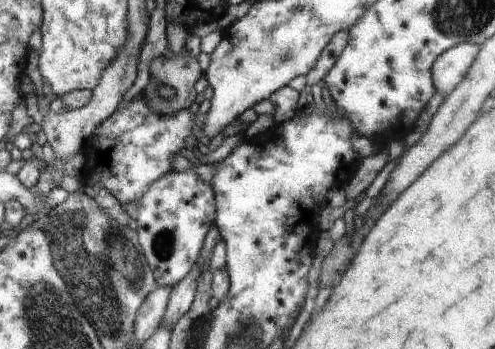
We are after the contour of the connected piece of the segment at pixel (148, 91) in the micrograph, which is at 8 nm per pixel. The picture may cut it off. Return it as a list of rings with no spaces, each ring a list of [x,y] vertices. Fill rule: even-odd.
[[[184,49],[176,57],[156,57],[150,63],[150,82],[146,85],[142,94],[148,107],[156,113],[177,113],[182,109],[188,109],[197,93],[194,89],[196,82],[203,77],[197,57]],[[168,85],[176,91],[176,95],[170,100],[164,101],[158,95],[158,88]]]

